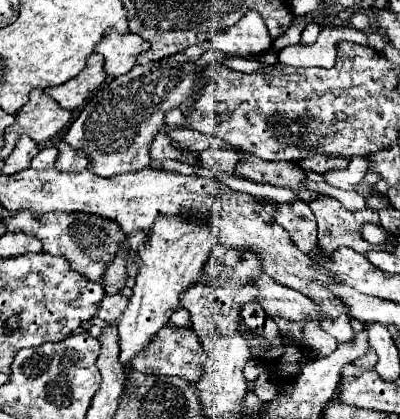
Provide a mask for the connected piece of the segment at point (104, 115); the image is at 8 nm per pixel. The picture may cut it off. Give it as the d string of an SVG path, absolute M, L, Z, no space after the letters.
M173 54L155 62L147 62L147 64L135 64L133 70L129 70L123 76L113 78L107 86L101 88L101 92L97 90L87 104L83 106L79 118L71 124L71 128L65 134L65 142L69 142L73 148L83 150L85 154L89 154L89 160L93 160L91 170L97 176L115 176L121 172L135 172L141 168L147 168L151 164L149 158L149 146L151 144L143 144L143 140L151 140L159 130L165 128L165 112L171 108L187 108L187 104L193 100L193 86L199 80L199 66L191 60L187 60L187 56L181 54Z

